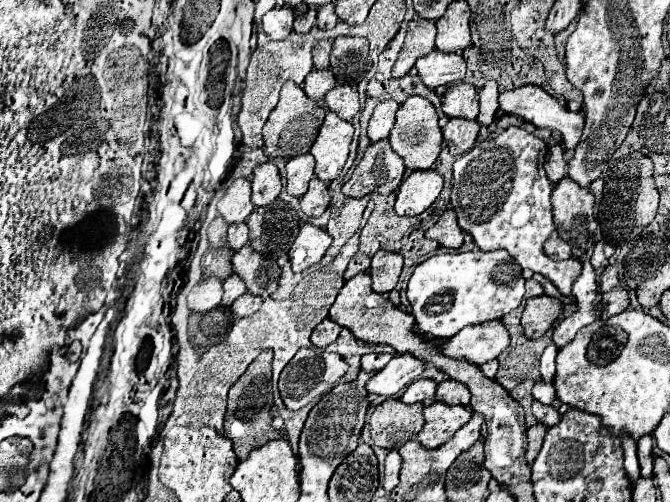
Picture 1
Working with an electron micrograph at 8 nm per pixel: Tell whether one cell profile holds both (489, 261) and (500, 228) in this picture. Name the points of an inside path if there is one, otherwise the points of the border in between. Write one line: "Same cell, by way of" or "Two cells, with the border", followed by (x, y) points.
Two cells, with the border (477, 248), (484, 251), (506, 250), (511, 255), (511, 258), (513, 258), (513, 260), (516, 260), (517, 264), (522, 269)

